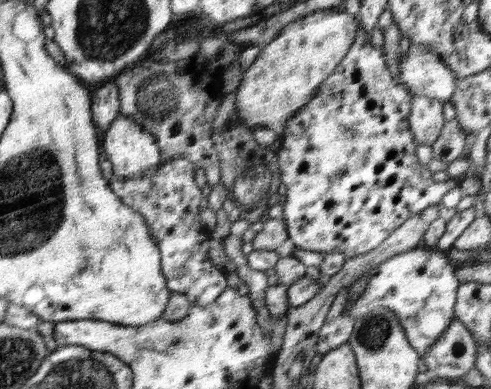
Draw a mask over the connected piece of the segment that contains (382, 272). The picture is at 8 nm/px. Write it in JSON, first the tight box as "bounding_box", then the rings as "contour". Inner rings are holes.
{"bounding_box":[343,245,461,356],"contour":[[[420,245],[402,254],[393,256],[369,272],[369,282],[365,292],[343,311],[353,315],[355,320],[367,316],[375,307],[387,307],[395,313],[406,331],[407,341],[425,356],[435,345],[435,341],[447,332],[454,320],[454,308],[457,304],[458,288],[461,282],[455,277],[457,271],[450,264],[446,252]]]}

